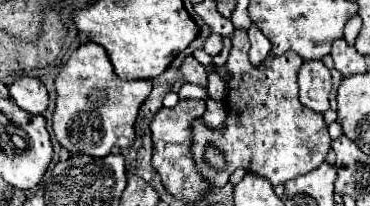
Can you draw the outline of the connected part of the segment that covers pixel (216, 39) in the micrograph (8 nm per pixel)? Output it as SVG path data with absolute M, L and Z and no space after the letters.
M211 34L211 36L207 36L205 38L205 46L203 46L203 50L209 54L209 56L215 56L215 54L219 54L221 52L221 36L217 36L217 34Z

